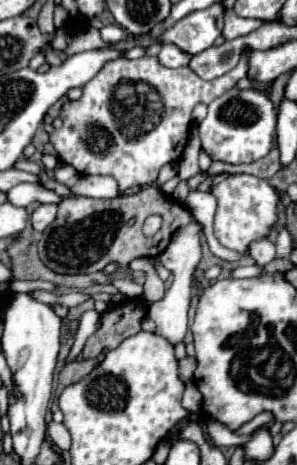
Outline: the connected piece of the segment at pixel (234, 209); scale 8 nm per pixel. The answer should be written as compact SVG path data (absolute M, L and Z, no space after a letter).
M231 175L223 183L209 189L217 197L215 237L223 247L235 251L249 251L253 241L267 239L279 221L279 193L267 181L255 175Z

